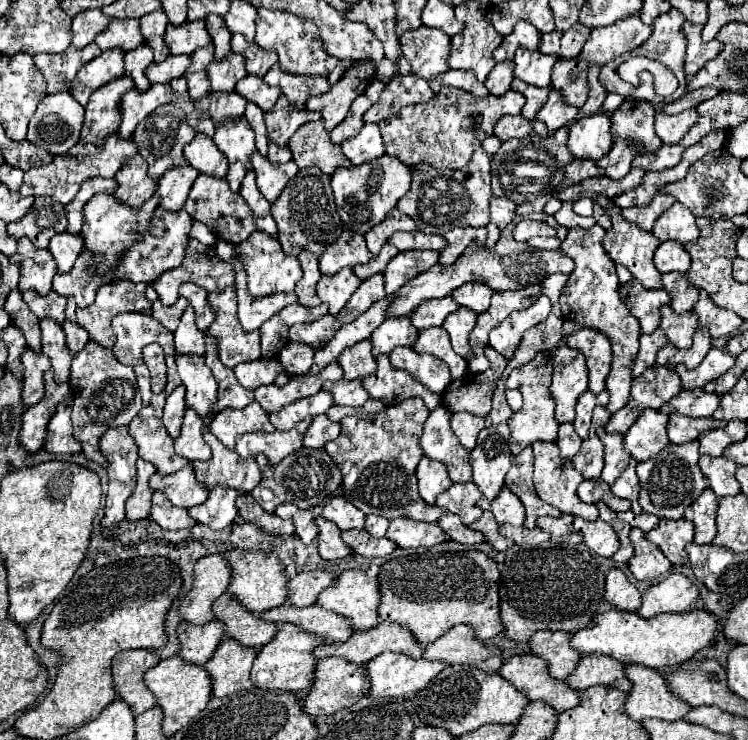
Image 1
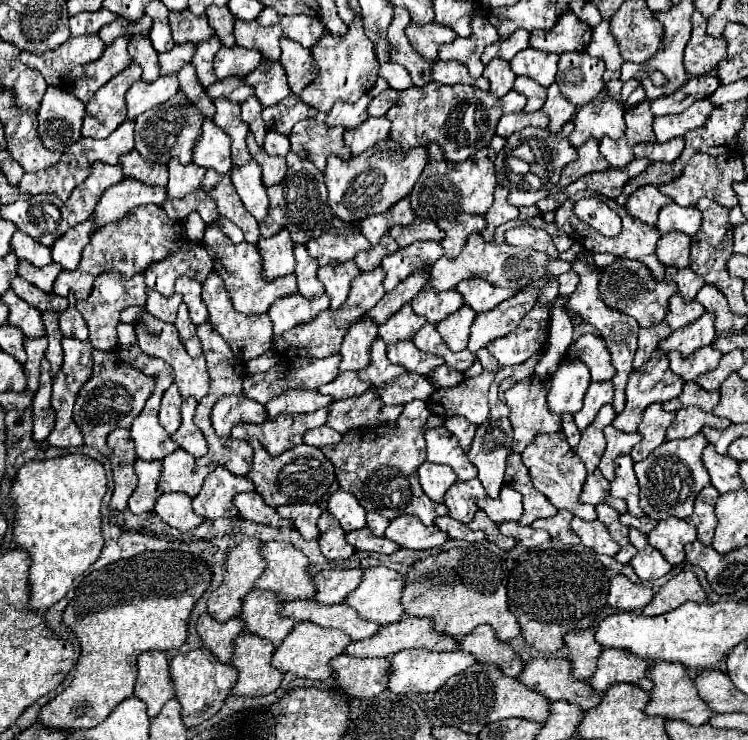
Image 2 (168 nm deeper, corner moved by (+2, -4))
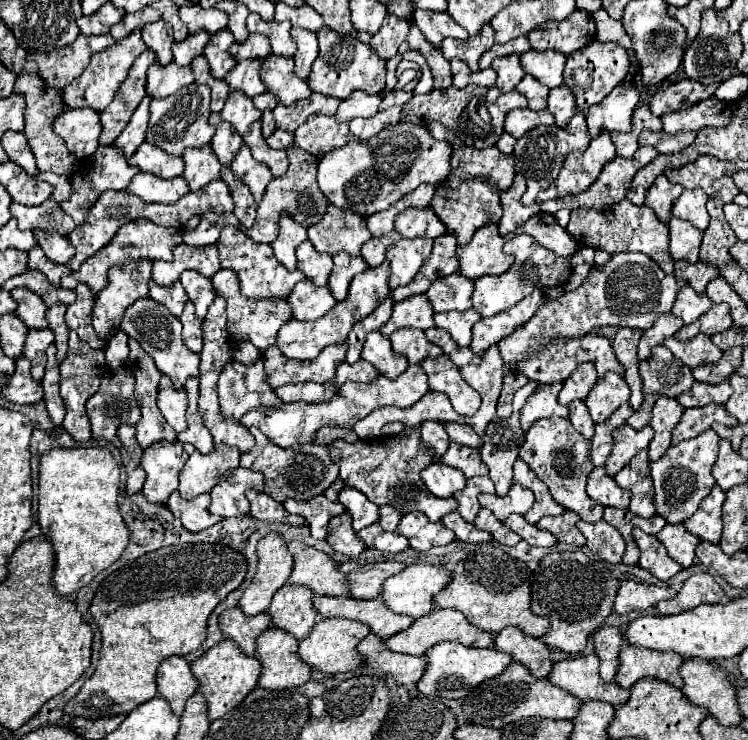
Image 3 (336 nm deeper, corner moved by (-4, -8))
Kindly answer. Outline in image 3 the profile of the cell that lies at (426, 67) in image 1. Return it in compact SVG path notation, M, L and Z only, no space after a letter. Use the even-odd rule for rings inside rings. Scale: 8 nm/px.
M414 11L414 23L424 33L424 37L434 45L440 47L444 37L466 39L468 33L460 27L446 11Z

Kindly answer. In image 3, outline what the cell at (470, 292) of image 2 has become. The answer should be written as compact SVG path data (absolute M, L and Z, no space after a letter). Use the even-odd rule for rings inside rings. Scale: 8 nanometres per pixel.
M524 237L522 249L518 247L516 261L506 273L498 275L498 277L480 277L478 281L474 281L474 295L472 295L474 309L482 317L492 317L496 313L502 313L502 311L514 307L518 301L522 301L526 295L530 295L536 289L564 285L568 281L570 273L572 273L570 257L554 255L544 247L536 247L532 241L526 241L526 237Z

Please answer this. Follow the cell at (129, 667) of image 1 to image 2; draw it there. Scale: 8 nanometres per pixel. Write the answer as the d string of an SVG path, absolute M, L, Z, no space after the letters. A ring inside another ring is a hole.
M146 651L138 657L138 677L134 697L146 703L148 717L160 713L162 705L174 697L168 675L168 657L164 651Z

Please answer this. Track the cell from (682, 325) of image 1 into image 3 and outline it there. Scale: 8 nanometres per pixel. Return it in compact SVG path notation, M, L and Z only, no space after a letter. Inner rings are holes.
M684 285L676 297L676 303L672 307L672 313L680 319L684 319L684 323L692 323L696 321L702 313L706 313L712 307L712 299L708 295L698 295L690 285Z

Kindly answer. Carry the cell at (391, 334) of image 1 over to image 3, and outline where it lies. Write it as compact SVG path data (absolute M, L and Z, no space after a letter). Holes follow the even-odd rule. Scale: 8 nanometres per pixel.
M426 293L422 295L410 295L404 301L394 303L392 317L388 323L380 327L382 335L390 337L400 327L418 327L418 329L430 329L434 327L434 311L430 311L430 299L426 299Z

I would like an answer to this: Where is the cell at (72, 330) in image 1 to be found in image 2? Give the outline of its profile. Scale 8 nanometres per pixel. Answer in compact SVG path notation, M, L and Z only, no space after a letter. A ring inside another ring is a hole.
M70 299L70 307L60 315L60 331L64 337L72 337L78 341L88 341L88 327L82 319L82 315L74 307L74 299Z

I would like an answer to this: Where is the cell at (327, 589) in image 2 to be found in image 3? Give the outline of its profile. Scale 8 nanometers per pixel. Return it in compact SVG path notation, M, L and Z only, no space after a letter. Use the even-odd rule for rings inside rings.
M370 563L350 573L350 597L354 599L374 599L382 593L382 583L404 571L404 563Z

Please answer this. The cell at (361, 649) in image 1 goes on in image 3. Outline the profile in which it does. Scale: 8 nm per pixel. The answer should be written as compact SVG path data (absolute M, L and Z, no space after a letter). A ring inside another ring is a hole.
M434 609L432 613L416 619L410 629L396 633L394 637L386 639L386 647L396 653L408 653L408 655L422 655L426 653L434 643L440 641L460 641L466 647L494 647L494 635L488 631L482 631L474 627L460 611L454 609Z

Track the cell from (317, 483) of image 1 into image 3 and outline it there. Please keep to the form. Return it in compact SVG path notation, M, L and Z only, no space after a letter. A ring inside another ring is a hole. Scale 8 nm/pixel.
M258 427L250 429L256 445L252 451L246 451L240 455L240 465L252 471L264 473L264 493L270 495L272 499L284 503L286 499L296 499L296 501L308 501L316 495L322 495L338 477L338 467L330 461L328 457L328 447L326 445L316 445L316 443L306 443L306 447L290 447L290 449L280 449L270 439L258 431Z

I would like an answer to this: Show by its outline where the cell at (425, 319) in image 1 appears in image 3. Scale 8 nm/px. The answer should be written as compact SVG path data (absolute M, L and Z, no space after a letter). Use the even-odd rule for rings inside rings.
M450 275L436 279L426 295L432 301L434 311L466 311L472 307L472 291L474 291L474 281L466 279L464 275Z

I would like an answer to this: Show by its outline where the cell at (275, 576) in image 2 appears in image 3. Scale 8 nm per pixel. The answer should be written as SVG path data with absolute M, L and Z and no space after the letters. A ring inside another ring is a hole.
M292 541L290 551L296 563L288 583L306 585L318 595L348 595L348 573L340 571L338 561L302 541Z

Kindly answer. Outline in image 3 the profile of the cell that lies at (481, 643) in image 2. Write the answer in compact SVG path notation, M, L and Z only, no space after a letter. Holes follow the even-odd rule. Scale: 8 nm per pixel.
M506 627L494 637L494 647L514 655L514 661L526 665L534 671L534 677L544 679L552 671L552 653L544 639L536 639L526 635L520 627Z

